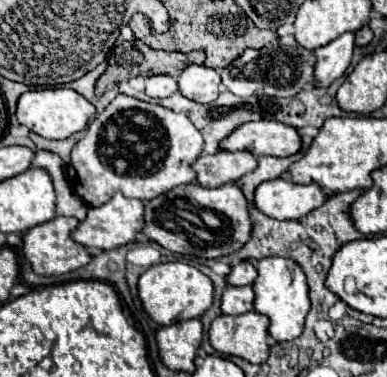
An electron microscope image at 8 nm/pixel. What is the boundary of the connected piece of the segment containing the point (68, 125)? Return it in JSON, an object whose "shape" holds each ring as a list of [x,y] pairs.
{"shape":[[[35,89],[23,93],[17,101],[17,121],[45,139],[67,139],[83,131],[93,115],[95,107],[73,89]]]}

